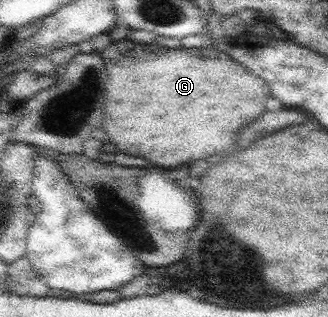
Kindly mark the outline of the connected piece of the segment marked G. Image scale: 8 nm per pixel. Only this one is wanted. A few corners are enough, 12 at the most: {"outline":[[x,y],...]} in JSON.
{"outline":[[123,38],[103,128],[163,168],[225,152],[269,83],[217,46]]}

